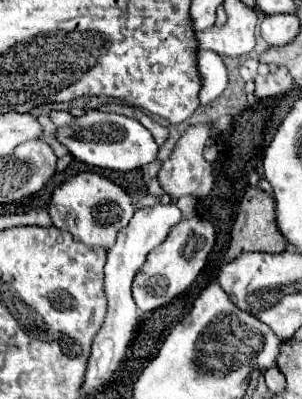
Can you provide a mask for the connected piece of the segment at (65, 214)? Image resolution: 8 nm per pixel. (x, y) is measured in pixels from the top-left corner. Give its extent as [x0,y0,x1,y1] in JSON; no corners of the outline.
[46,171,134,249]

